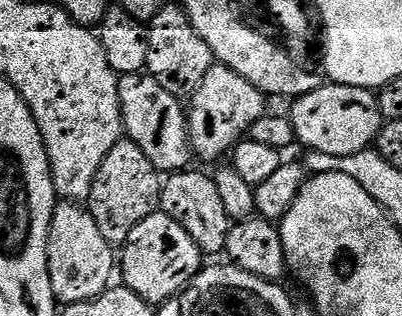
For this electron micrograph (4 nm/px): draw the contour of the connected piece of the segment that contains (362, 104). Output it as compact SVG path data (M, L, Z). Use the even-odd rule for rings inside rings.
M327 82L313 90L313 94L298 97L292 104L295 105L289 111L289 119L293 122L296 141L304 144L304 149L321 154L348 156L368 151L378 141L385 123L378 95L369 88Z

